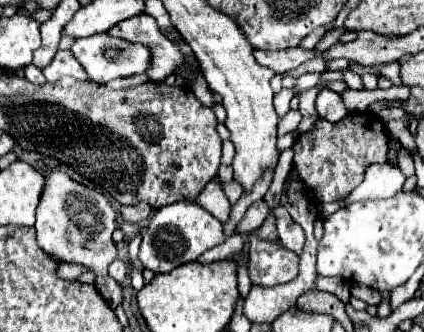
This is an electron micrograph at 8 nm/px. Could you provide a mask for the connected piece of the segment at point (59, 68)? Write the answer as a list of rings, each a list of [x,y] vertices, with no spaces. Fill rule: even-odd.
[[[58,51],[54,55],[54,59],[50,61],[50,65],[42,69],[42,73],[44,73],[48,83],[56,83],[58,79],[62,79],[66,75],[70,75],[74,79],[80,79],[80,81],[88,79],[86,71],[82,69],[82,65],[74,59],[74,55],[70,51]]]

